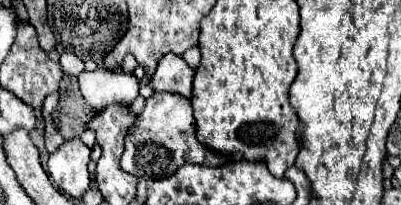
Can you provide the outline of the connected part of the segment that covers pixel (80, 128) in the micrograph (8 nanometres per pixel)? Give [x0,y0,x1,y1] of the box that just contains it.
[52,77,96,139]

